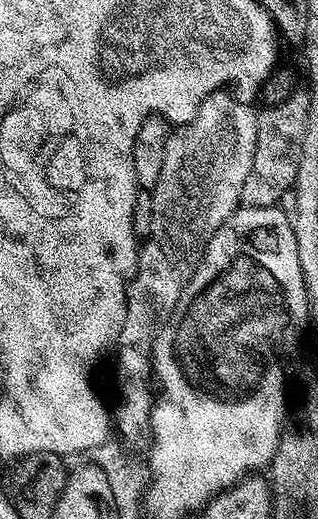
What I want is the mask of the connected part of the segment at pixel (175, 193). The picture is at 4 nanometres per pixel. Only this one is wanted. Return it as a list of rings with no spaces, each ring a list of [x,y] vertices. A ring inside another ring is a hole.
[[[230,92],[210,94],[203,98],[197,116],[171,133],[164,148],[164,168],[160,168],[160,180],[156,180],[152,191],[154,211],[150,237],[141,243],[138,271],[134,273],[130,285],[126,288],[124,328],[120,328],[116,343],[118,407],[115,410],[113,407],[112,422],[116,427],[117,437],[127,443],[134,442],[137,438],[145,439],[148,434],[150,409],[153,408],[155,400],[152,390],[150,394],[150,382],[152,386],[152,359],[156,336],[160,336],[164,324],[168,324],[188,280],[192,280],[196,268],[201,264],[206,245],[242,202],[242,194],[252,172],[252,160],[256,156],[258,114],[254,108]]]

